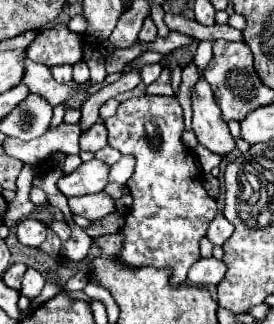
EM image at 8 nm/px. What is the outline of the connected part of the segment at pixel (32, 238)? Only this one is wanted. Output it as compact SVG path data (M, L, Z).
M24 218L16 226L16 236L24 246L38 248L46 240L46 234L48 234L46 224L42 224L36 218Z

